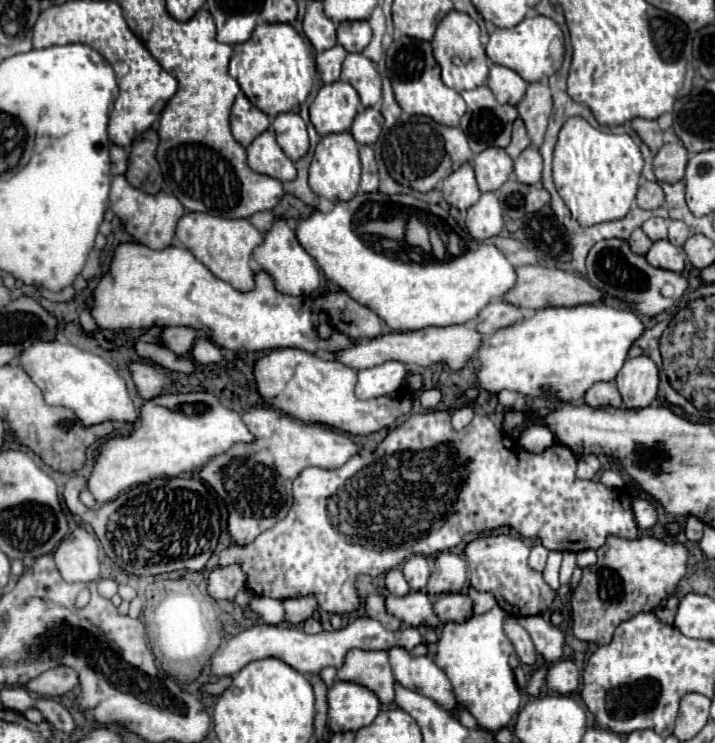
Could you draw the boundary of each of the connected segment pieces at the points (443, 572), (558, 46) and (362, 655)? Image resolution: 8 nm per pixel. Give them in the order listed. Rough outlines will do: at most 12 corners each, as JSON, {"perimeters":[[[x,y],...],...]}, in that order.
{"perimeters":[[[444,551],[436,557],[428,593],[466,589],[468,565]],[[526,17],[496,29],[486,45],[492,63],[534,83],[562,67],[556,21]],[[352,649],[338,679],[394,701],[388,651]]]}

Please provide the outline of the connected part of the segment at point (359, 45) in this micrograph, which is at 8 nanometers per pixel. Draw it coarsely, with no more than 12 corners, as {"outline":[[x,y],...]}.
{"outline":[[368,21],[338,25],[338,43],[360,53],[372,39]]}

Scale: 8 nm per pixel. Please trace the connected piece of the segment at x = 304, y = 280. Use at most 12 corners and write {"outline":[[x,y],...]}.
{"outline":[[282,217],[264,233],[252,261],[288,295],[320,285],[314,259]]}

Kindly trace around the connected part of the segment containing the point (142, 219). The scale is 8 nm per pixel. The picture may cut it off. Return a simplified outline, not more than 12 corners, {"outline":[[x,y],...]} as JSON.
{"outline":[[112,179],[110,209],[150,249],[172,243],[184,207]]}

